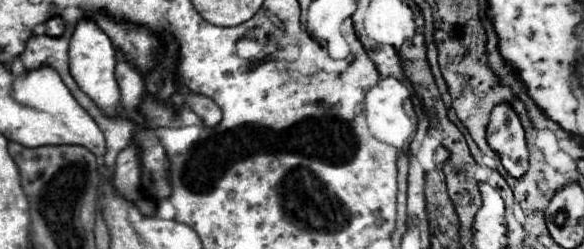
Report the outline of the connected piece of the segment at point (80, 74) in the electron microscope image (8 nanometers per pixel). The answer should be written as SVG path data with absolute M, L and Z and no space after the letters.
M79 18L69 40L69 56L71 56L71 76L79 84L79 88L95 100L95 104L105 114L117 114L119 110L119 86L115 80L115 64L117 64L117 50L111 44L109 36L97 26L91 18Z

